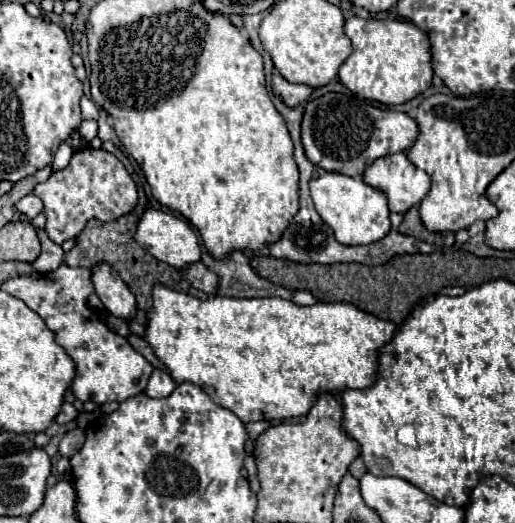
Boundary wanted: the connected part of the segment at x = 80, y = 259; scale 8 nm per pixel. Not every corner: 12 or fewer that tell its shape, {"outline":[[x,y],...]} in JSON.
{"outline":[[146,203],[110,223],[90,219],[64,255],[70,267],[108,263],[152,309],[152,287],[190,293],[176,267],[136,241]]}

